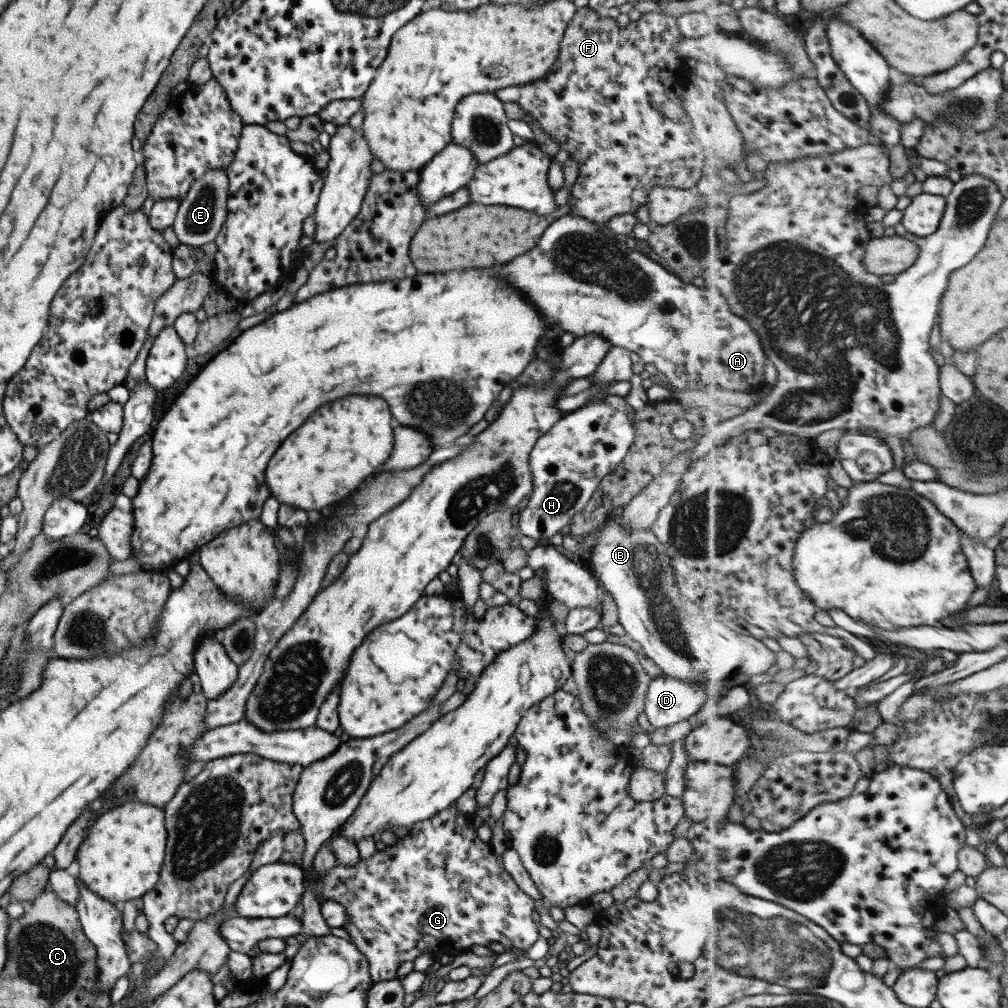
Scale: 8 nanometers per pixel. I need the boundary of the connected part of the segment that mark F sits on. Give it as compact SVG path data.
M587 6L575 10L575 15L568 22L559 42L558 60L555 61L554 68L551 72L540 78L532 84L519 86L506 86L492 92L502 103L513 102L521 108L523 114L527 114L539 124L543 132L546 132L553 140L559 144L561 150L569 153L569 158L577 161L579 170L574 183L570 186L570 195L567 205L571 210L567 215L578 216L587 219L589 222L606 222L612 216L620 214L634 214L638 206L646 205L646 192L652 186L670 186L680 189L693 189L694 184L699 177L707 170L711 169L715 155L707 148L701 145L696 136L692 133L689 117L683 111L683 103L680 99L681 91L686 85L686 74L695 69L690 59L677 56L675 44L679 44L683 36L679 33L676 18L666 16L659 12L643 13L638 20L629 21L624 28L617 27L615 20L608 17L599 18L595 11Z

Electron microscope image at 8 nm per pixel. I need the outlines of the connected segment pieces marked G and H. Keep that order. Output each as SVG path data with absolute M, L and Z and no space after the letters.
M454 804L449 805L447 808L440 810L437 814L434 814L431 818L426 818L425 820L414 822L409 826L409 830L405 836L402 838L397 838L397 840L391 845L385 845L385 847L380 851L375 851L369 858L359 857L359 861L353 866L341 865L338 860L333 866L327 870L327 872L322 876L322 879L316 881L313 872L311 872L311 880L305 880L305 872L301 869L300 865L296 865L293 862L282 863L279 860L260 866L256 868L249 879L245 881L245 884L241 888L241 891L237 895L233 909L236 910L237 917L245 918L277 918L280 916L285 916L291 914L295 908L295 904L301 900L301 894L305 890L311 888L311 892L315 895L315 892L320 892L322 896L318 903L320 904L325 900L334 900L339 904L344 906L346 917L345 922L341 925L347 936L349 936L349 943L355 945L355 948L361 952L361 955L365 957L367 965L369 965L369 977L372 983L381 982L385 980L396 979L396 970L403 962L413 961L421 954L428 954L431 956L432 960L439 959L443 954L445 954L444 946L450 945L453 952L462 952L469 950L473 945L487 947L489 943L497 942L504 947L504 949L517 949L520 951L525 951L531 947L531 945L537 940L539 933L537 930L537 921L535 918L535 911L533 910L533 899L527 896L518 886L515 881L507 874L507 871L503 868L502 861L495 856L491 847L488 843L482 842L475 833L470 822L470 816L461 815L457 809L455 809Z
M607 395L563 415L545 434L539 436L527 460L531 472L531 495L516 511L515 524L523 536L537 541L566 531L571 518L586 505L603 477L622 462L623 456L634 441L634 422L627 416L630 410L632 407L624 397Z

